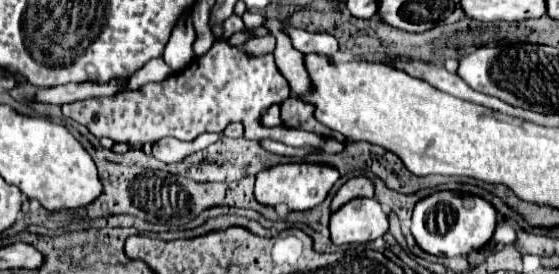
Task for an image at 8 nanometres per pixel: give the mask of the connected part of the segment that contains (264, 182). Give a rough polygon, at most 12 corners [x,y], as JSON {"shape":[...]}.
{"shape":[[278,164],[256,176],[256,200],[318,206],[340,178],[330,164]]}

